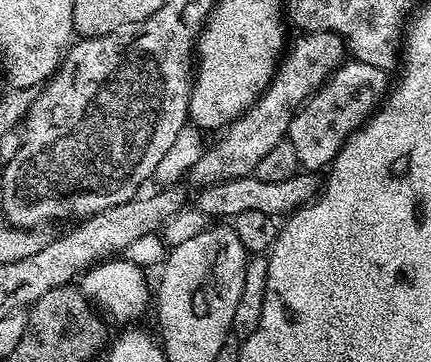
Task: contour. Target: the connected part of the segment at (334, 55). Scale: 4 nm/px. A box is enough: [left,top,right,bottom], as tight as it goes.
[187,29,346,187]

